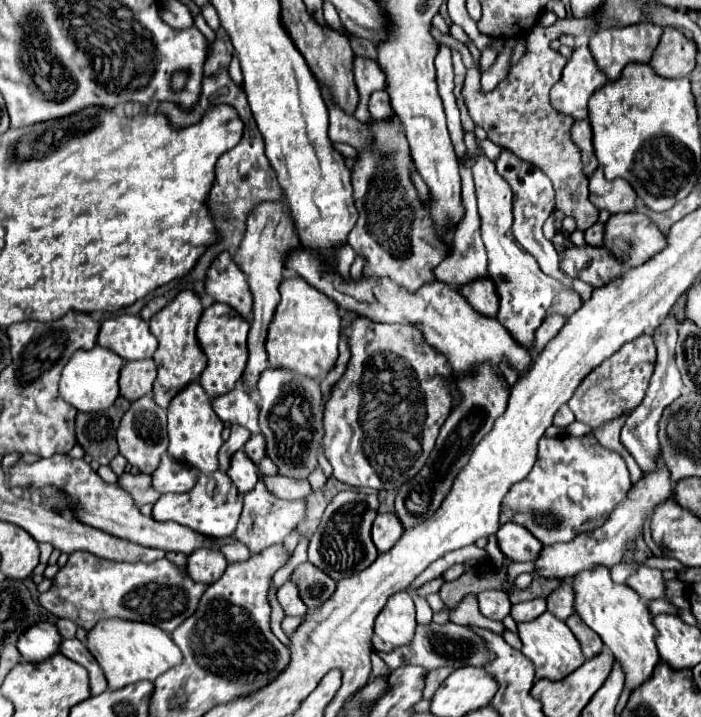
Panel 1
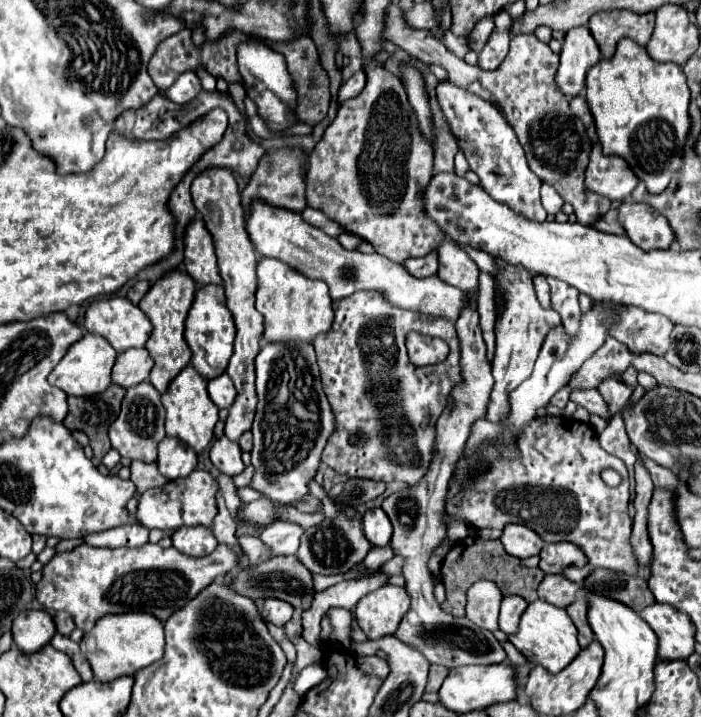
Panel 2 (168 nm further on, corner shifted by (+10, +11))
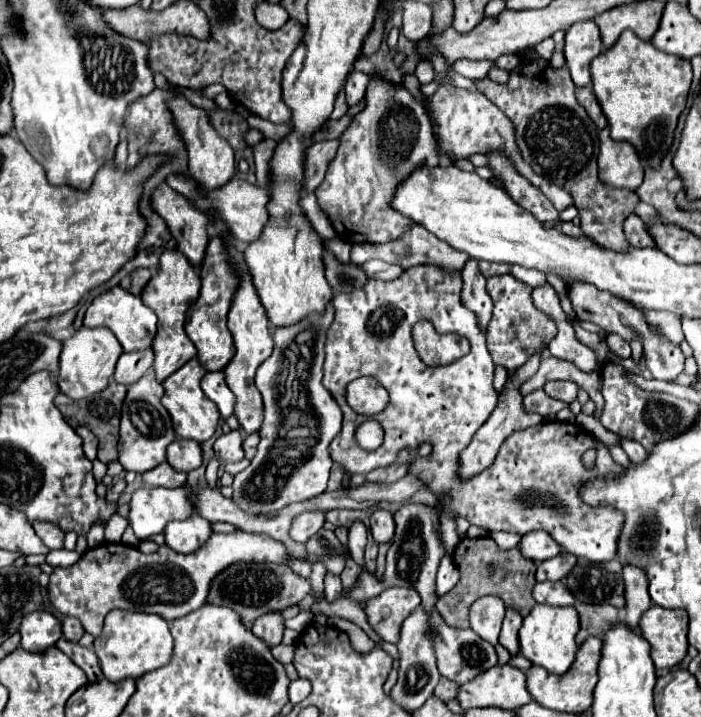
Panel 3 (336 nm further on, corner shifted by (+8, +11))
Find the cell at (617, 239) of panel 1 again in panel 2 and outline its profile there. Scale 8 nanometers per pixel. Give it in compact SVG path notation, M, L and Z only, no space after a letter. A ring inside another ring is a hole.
M623 202L617 212L619 226L639 248L669 248L669 244L675 240L665 216L661 216L647 204Z

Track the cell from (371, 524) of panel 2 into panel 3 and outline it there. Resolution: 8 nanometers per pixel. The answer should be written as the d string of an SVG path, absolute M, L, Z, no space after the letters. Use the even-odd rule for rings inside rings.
M375 510L371 516L371 534L375 542L389 542L395 534L395 520L393 514L387 510Z

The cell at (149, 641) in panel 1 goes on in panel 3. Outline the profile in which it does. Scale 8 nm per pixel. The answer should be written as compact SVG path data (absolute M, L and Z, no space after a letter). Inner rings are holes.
M111 610L105 618L105 626L99 638L95 638L93 650L99 658L103 676L111 682L125 678L137 680L139 676L165 666L173 654L173 638L167 626L167 620L155 614Z

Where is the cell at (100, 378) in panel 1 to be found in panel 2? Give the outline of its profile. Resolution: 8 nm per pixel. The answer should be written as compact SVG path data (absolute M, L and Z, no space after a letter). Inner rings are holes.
M85 334L67 350L63 360L53 368L53 372L49 374L49 384L65 390L69 396L101 394L111 384L111 368L115 364L115 356L117 352L113 350L113 346L109 346L109 342L103 336Z

